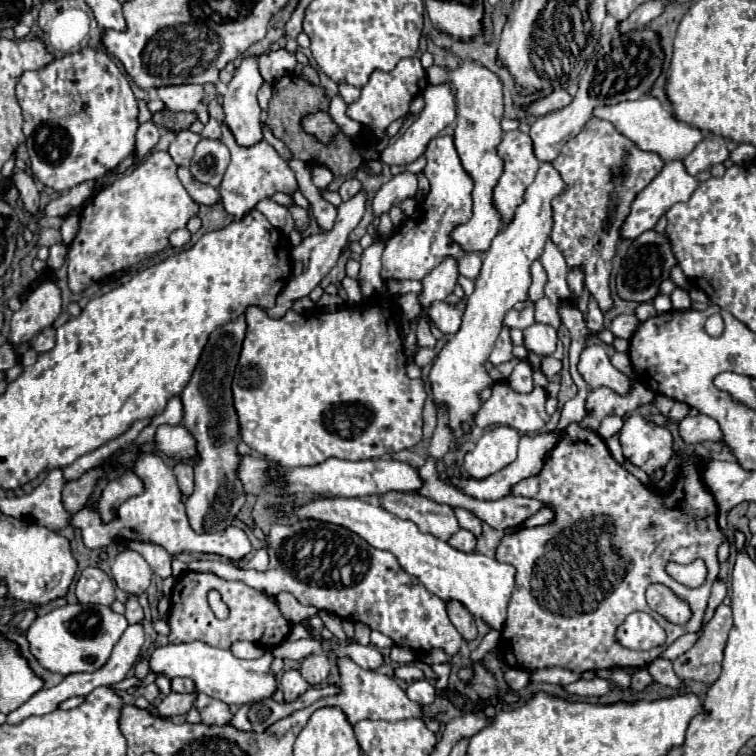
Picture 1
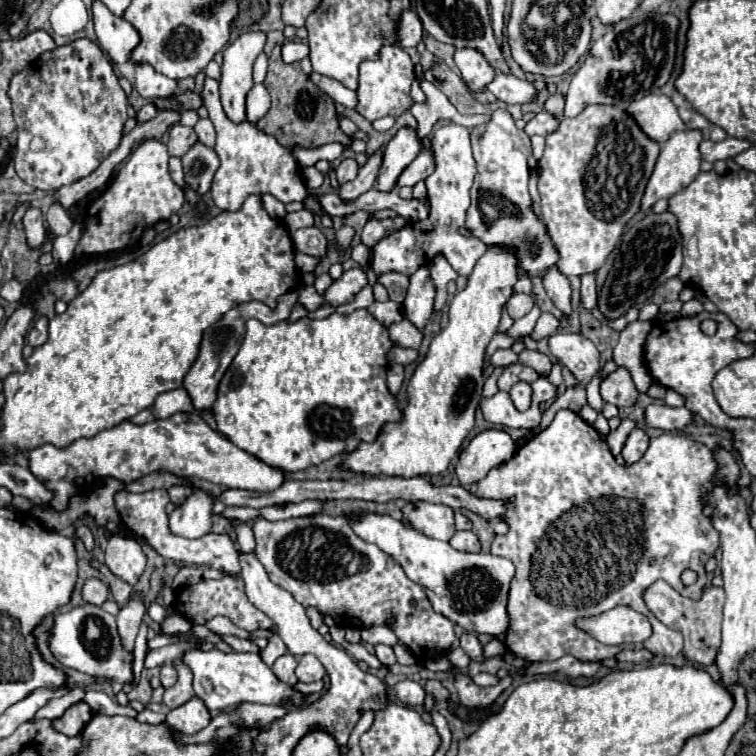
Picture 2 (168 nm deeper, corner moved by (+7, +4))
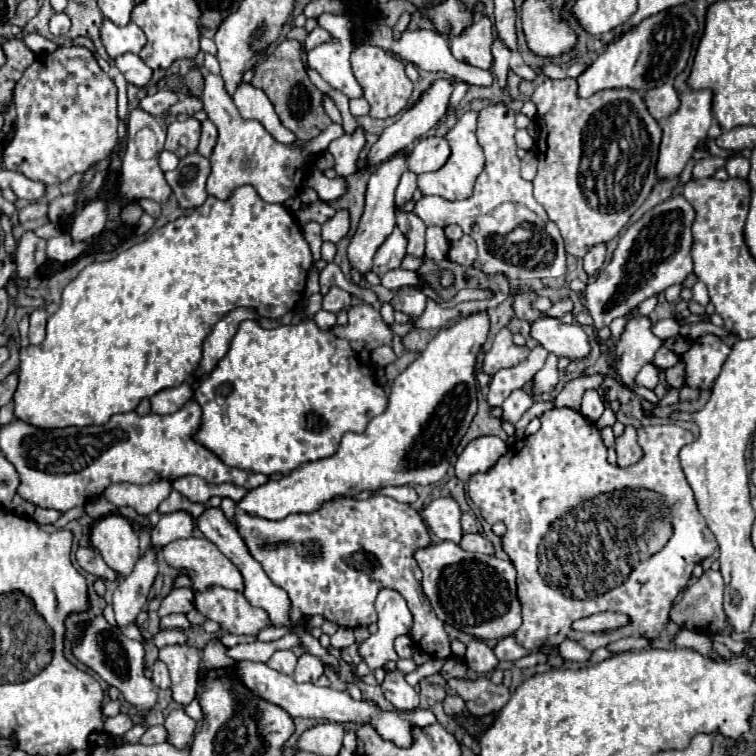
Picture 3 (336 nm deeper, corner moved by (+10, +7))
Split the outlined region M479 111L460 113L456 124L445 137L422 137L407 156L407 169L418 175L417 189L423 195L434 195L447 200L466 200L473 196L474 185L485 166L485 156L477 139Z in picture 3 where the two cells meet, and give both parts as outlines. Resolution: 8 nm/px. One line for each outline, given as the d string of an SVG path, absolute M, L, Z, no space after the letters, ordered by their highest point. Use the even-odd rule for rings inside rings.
M479 111L459 114L456 124L445 135L451 145L451 155L446 164L435 172L418 175L417 189L420 189L423 195L440 196L447 200L466 200L473 196L474 185L485 166L485 156L476 134L478 119Z
M422 137L413 145L412 153L407 156L407 169L420 175L440 170L451 155L451 145L447 137Z

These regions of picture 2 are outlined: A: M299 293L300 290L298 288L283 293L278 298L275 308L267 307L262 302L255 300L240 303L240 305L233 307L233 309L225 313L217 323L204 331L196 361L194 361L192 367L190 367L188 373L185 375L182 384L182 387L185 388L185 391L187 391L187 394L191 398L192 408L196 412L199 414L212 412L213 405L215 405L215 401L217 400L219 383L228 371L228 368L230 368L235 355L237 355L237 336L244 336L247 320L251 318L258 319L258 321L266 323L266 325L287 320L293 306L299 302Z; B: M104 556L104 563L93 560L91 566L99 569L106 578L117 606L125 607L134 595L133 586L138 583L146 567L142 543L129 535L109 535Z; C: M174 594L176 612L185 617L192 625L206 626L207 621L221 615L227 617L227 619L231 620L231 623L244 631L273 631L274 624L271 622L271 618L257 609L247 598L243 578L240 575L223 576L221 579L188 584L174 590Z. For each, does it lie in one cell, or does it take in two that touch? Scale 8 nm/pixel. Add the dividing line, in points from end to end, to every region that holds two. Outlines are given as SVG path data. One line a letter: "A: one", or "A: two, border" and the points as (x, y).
A: one
B: two, border (103, 564), (116, 576), (132, 586)
C: one

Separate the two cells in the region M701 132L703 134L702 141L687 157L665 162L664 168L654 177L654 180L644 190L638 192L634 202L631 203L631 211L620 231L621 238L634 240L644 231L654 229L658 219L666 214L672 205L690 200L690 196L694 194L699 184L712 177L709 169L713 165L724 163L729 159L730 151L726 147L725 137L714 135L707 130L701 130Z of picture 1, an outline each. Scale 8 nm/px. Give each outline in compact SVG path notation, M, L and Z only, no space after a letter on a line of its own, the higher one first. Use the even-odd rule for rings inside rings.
M701 130L701 132L703 134L702 141L687 157L683 158L686 170L692 175L701 174L701 171L707 171L713 165L724 163L730 157L725 137L714 135L707 130Z
M674 159L665 162L664 168L654 177L654 180L635 196L634 202L631 203L631 211L620 231L621 238L634 240L644 233L644 231L654 229L657 224L656 222L659 221L658 219L666 214L672 205L690 200L690 196L694 194L699 184L708 181L711 177L710 170L701 171L701 174L697 175L688 173L683 159Z

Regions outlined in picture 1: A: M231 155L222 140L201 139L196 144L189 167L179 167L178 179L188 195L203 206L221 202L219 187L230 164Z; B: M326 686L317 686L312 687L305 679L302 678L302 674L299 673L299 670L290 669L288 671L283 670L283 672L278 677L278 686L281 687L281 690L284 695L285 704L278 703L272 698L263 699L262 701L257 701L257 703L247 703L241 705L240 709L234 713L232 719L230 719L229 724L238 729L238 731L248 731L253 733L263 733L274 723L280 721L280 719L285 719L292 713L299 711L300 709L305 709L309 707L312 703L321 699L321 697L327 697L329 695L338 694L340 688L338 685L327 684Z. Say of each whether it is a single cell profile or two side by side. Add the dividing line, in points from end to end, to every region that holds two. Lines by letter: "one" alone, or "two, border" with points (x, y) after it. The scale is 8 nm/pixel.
A: two, border (189, 167), (189, 172), (196, 179), (218, 188)
B: two, border (311, 686), (293, 701), (285, 702)

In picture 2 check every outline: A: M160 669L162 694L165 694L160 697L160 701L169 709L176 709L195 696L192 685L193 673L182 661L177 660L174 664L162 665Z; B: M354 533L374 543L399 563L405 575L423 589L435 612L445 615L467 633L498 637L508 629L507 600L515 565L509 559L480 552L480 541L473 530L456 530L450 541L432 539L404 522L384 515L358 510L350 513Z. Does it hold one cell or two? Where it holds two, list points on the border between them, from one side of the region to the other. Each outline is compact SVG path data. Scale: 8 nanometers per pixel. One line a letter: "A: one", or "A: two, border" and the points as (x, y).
A: two, border (174, 664), (177, 673), (176, 680), (171, 686), (162, 689)
B: two, border (448, 541), (458, 550), (479, 552)

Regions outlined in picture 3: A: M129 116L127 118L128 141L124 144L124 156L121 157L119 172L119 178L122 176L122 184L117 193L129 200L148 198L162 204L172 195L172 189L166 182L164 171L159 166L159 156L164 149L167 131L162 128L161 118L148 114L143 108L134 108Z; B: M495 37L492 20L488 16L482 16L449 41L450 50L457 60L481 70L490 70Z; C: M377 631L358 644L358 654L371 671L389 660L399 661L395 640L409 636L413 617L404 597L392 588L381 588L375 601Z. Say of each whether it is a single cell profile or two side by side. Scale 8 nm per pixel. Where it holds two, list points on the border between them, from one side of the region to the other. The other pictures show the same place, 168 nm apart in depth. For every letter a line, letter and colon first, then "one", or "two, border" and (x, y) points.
A: one
B: one
C: one

